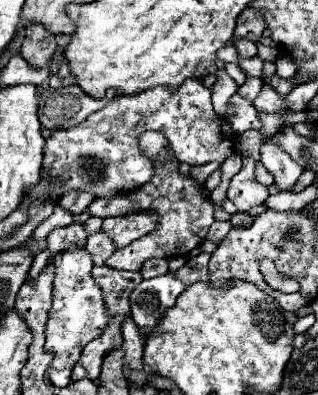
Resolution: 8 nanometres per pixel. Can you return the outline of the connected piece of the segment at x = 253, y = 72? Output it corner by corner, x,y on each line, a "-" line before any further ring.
254,56
254,58
242,58
242,62
238,62
240,70
244,72
246,78
260,78
262,76
262,60
260,56

